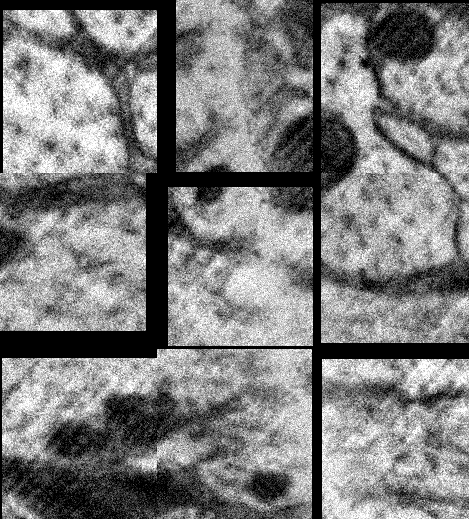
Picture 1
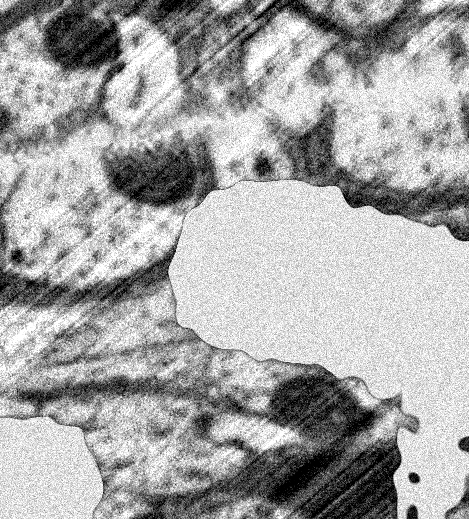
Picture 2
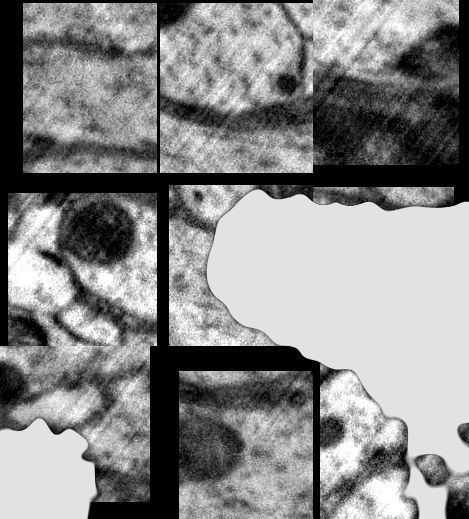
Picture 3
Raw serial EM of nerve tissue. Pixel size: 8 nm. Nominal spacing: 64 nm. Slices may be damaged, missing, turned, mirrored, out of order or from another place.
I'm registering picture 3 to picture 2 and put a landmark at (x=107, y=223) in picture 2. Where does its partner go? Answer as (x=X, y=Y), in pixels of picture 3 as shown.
(x=195, y=52)

